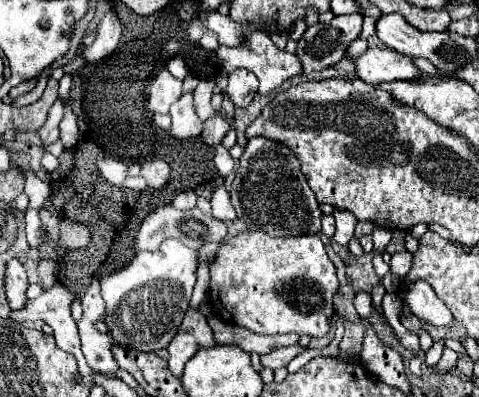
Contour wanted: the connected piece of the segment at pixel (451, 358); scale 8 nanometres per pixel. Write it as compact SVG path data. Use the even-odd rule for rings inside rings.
M445 347L441 361L439 361L433 369L435 369L435 373L439 373L439 375L447 375L447 373L451 373L451 371L455 369L455 365L457 365L457 353L451 351L449 347Z

